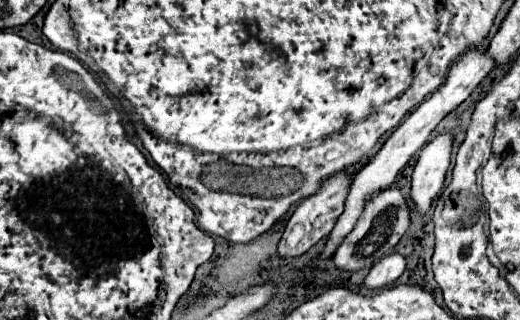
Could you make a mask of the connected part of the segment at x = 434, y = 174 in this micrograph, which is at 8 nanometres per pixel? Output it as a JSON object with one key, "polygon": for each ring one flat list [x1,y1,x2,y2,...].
{"polygon":[[438,133,430,143,426,143,420,151,412,173,412,201,420,213,426,213,432,205,432,199,440,193,446,171,450,167,452,153,452,133]]}

